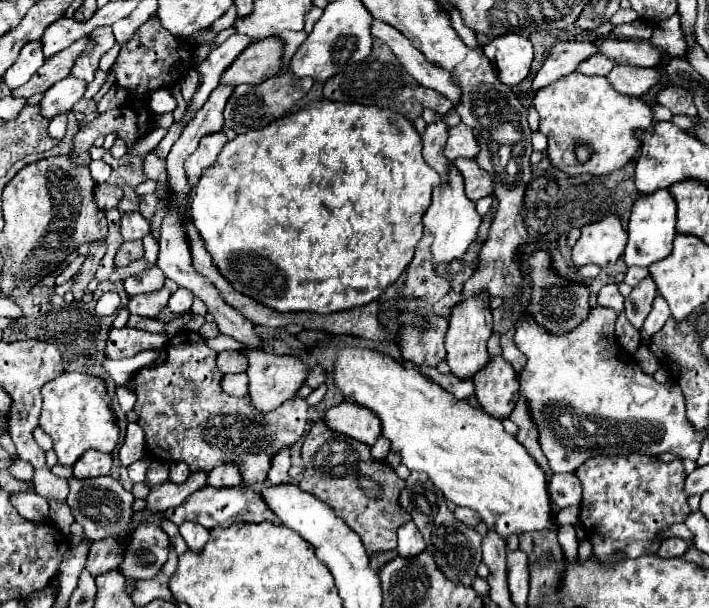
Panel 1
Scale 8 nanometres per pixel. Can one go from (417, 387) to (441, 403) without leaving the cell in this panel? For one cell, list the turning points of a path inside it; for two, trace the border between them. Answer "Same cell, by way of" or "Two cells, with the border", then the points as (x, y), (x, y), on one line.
Same cell, by way of (427, 390), (437, 397)

